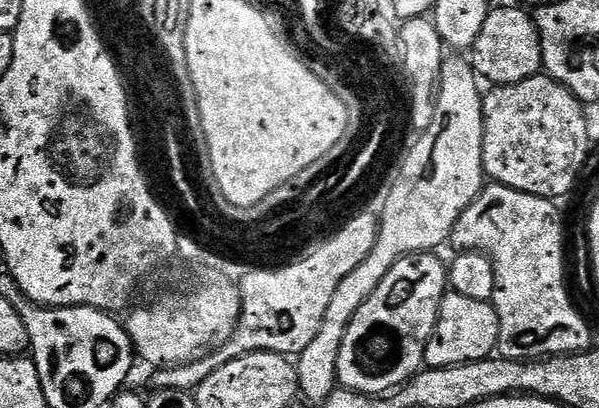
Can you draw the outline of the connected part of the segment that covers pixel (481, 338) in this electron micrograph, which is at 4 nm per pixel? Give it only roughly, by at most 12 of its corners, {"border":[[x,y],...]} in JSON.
{"border":[[448,290],[427,368],[486,360],[499,347],[490,300]]}

